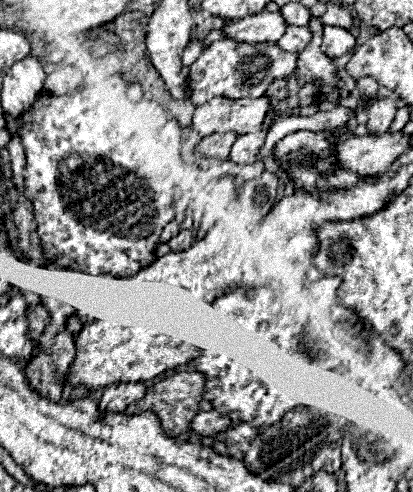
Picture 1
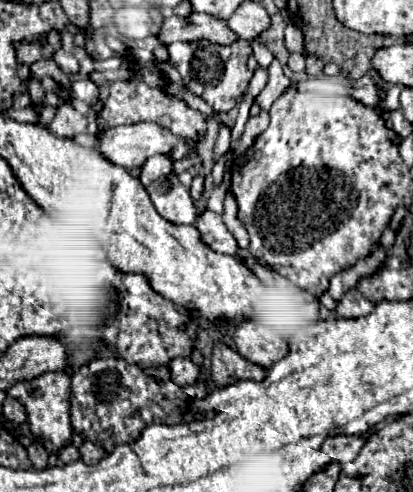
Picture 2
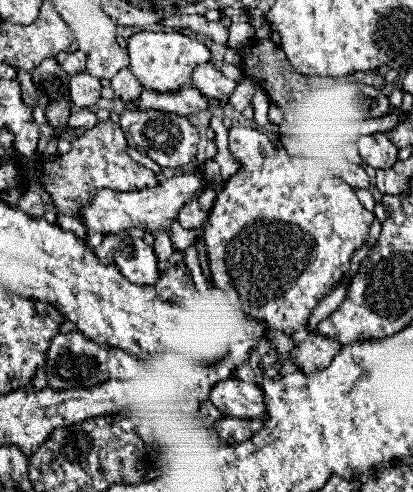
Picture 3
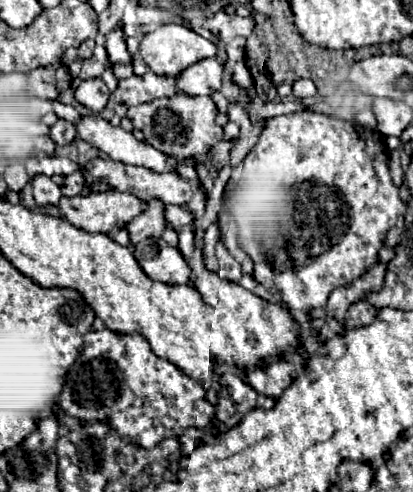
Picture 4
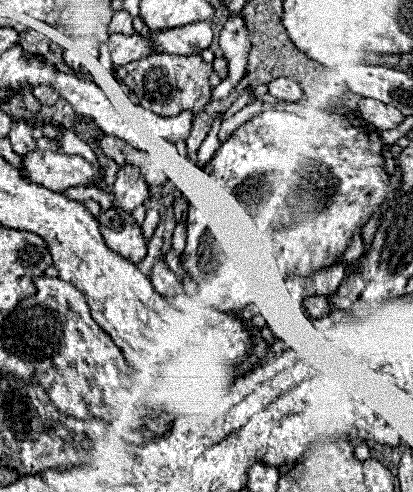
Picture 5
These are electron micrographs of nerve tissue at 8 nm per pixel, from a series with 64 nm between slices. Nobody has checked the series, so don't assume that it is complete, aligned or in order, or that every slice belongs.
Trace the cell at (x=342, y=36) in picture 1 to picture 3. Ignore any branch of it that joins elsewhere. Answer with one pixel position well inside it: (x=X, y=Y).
(x=84, y=89)

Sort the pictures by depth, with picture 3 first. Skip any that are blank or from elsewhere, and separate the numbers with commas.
3, 2, 4, 5, 1

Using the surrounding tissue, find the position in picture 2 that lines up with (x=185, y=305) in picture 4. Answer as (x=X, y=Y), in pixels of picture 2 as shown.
(x=188, y=242)

